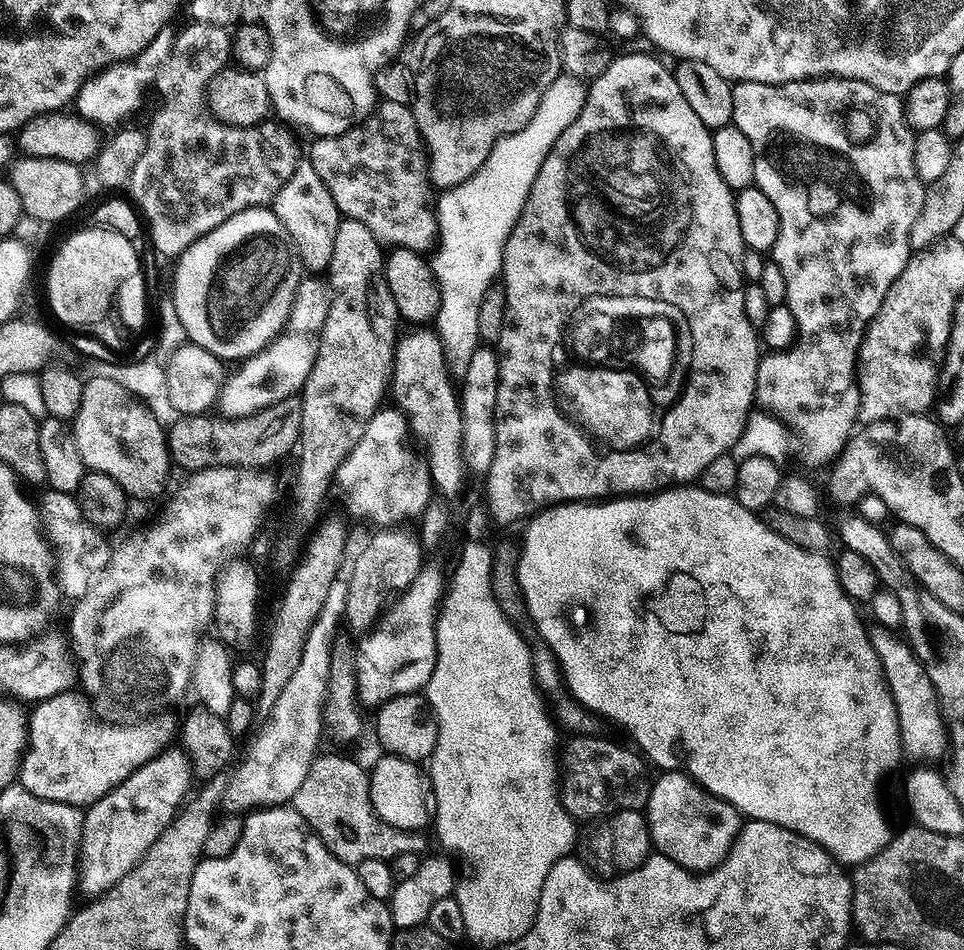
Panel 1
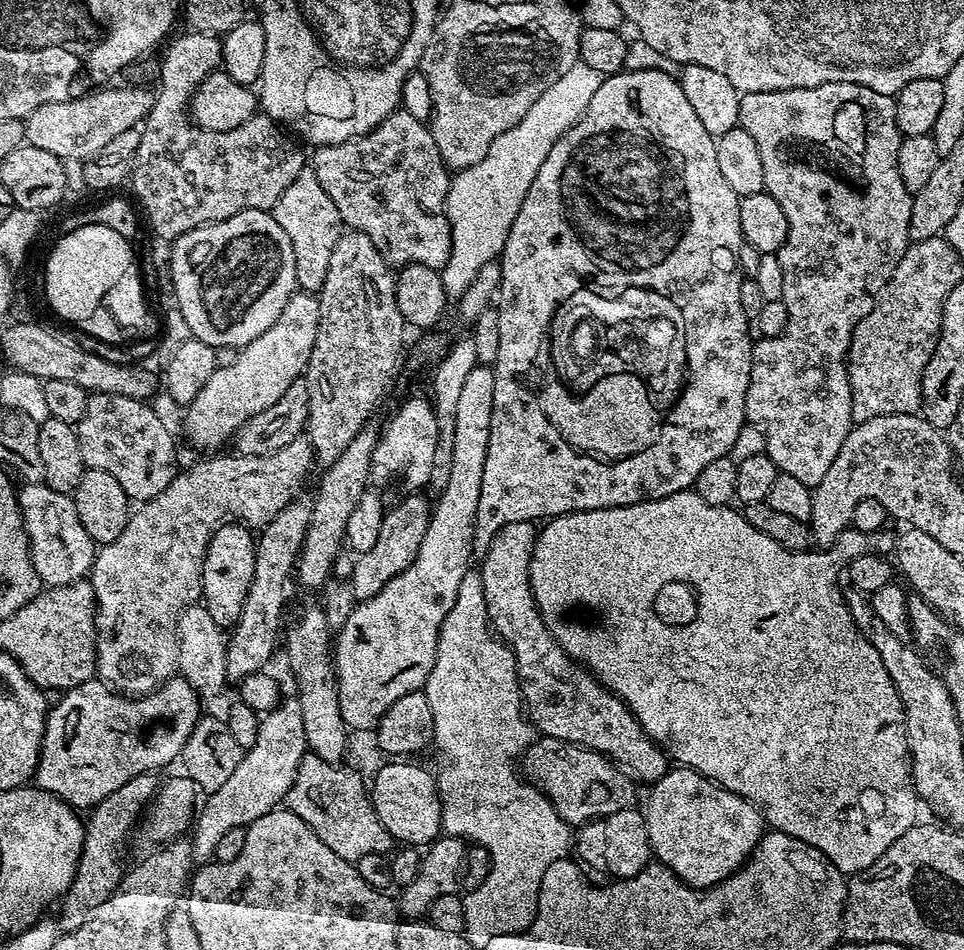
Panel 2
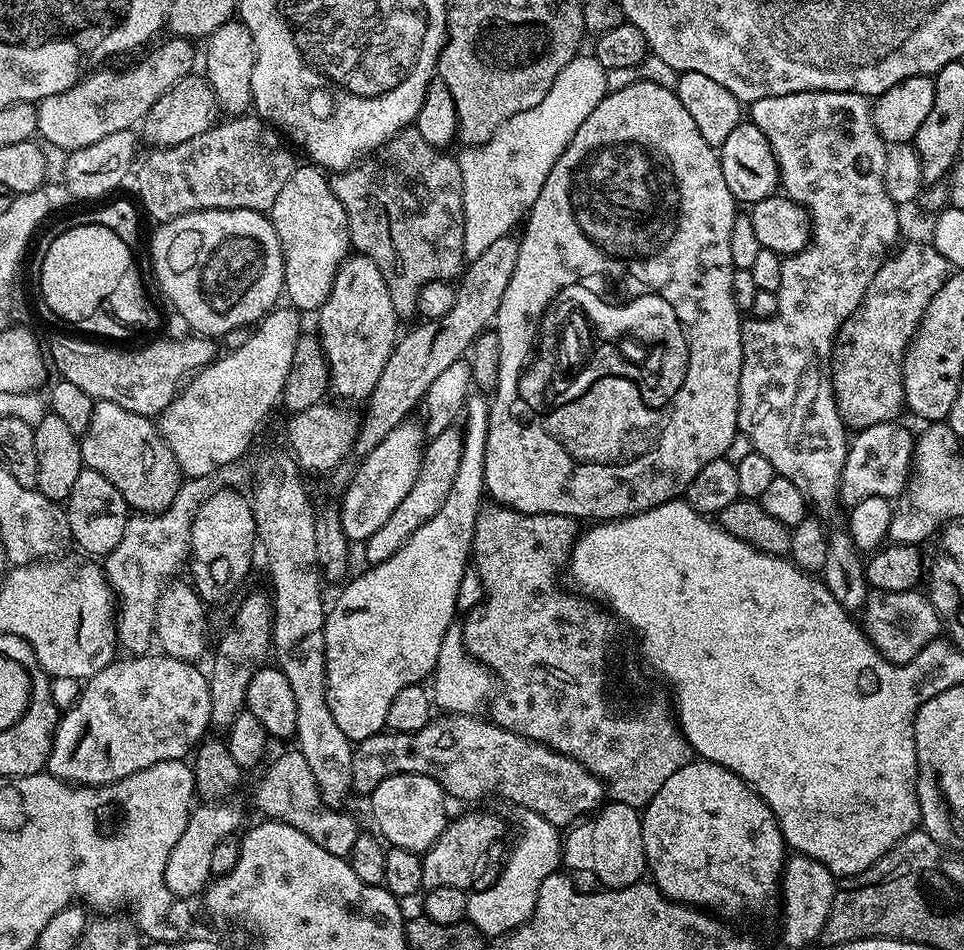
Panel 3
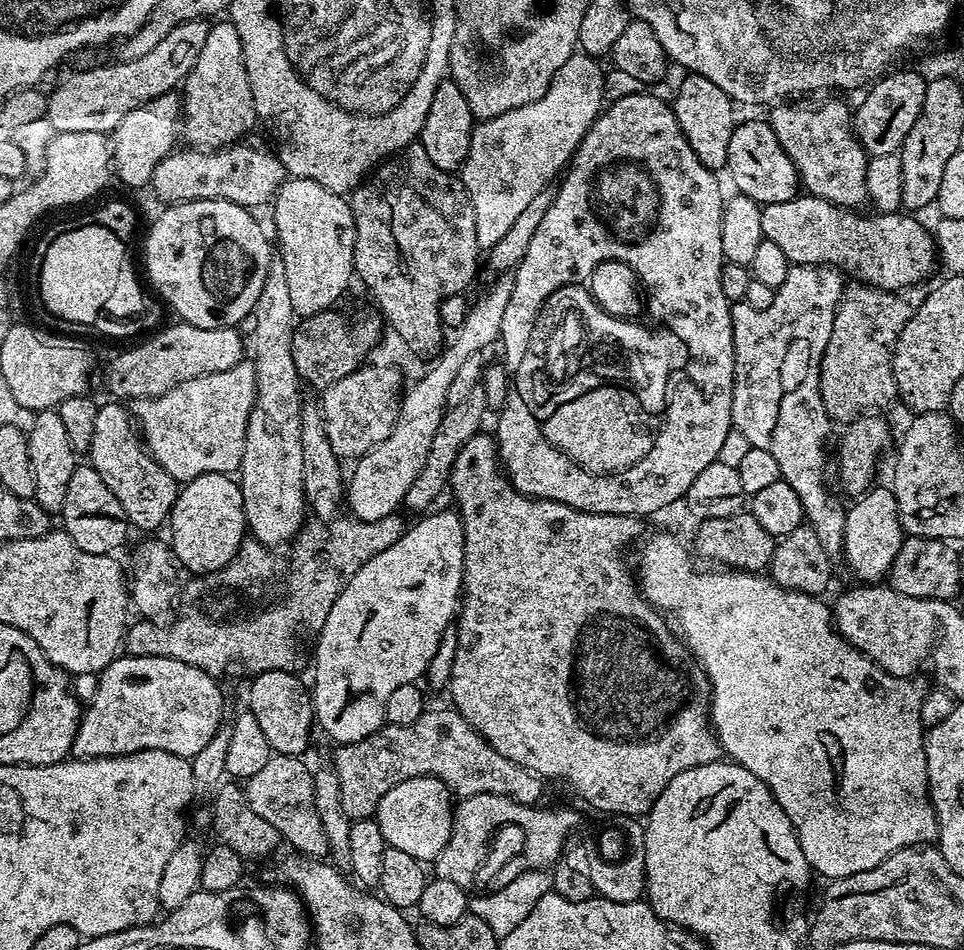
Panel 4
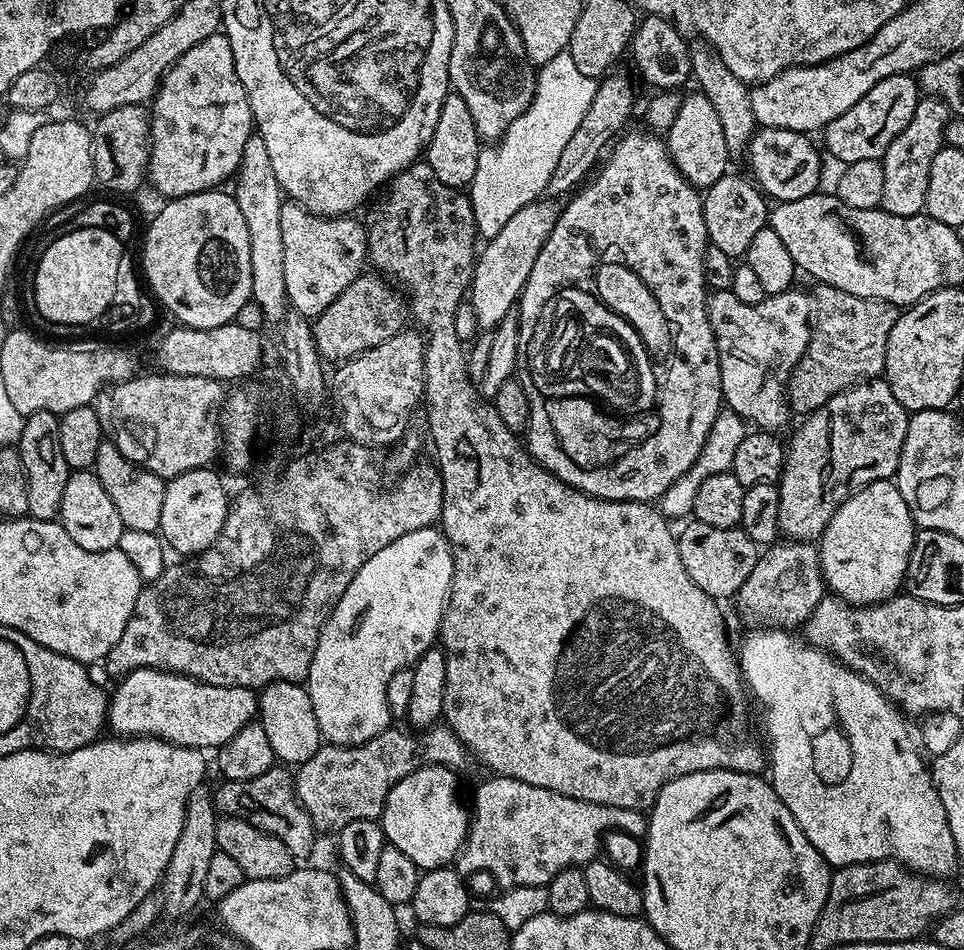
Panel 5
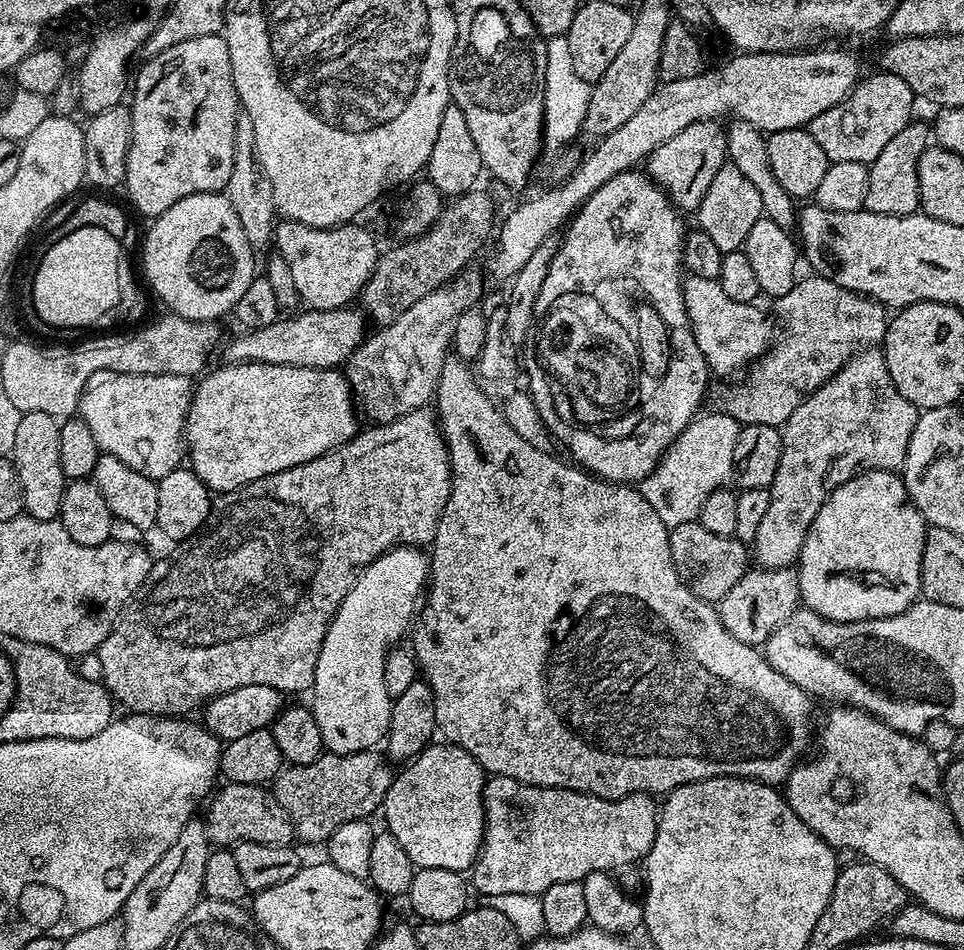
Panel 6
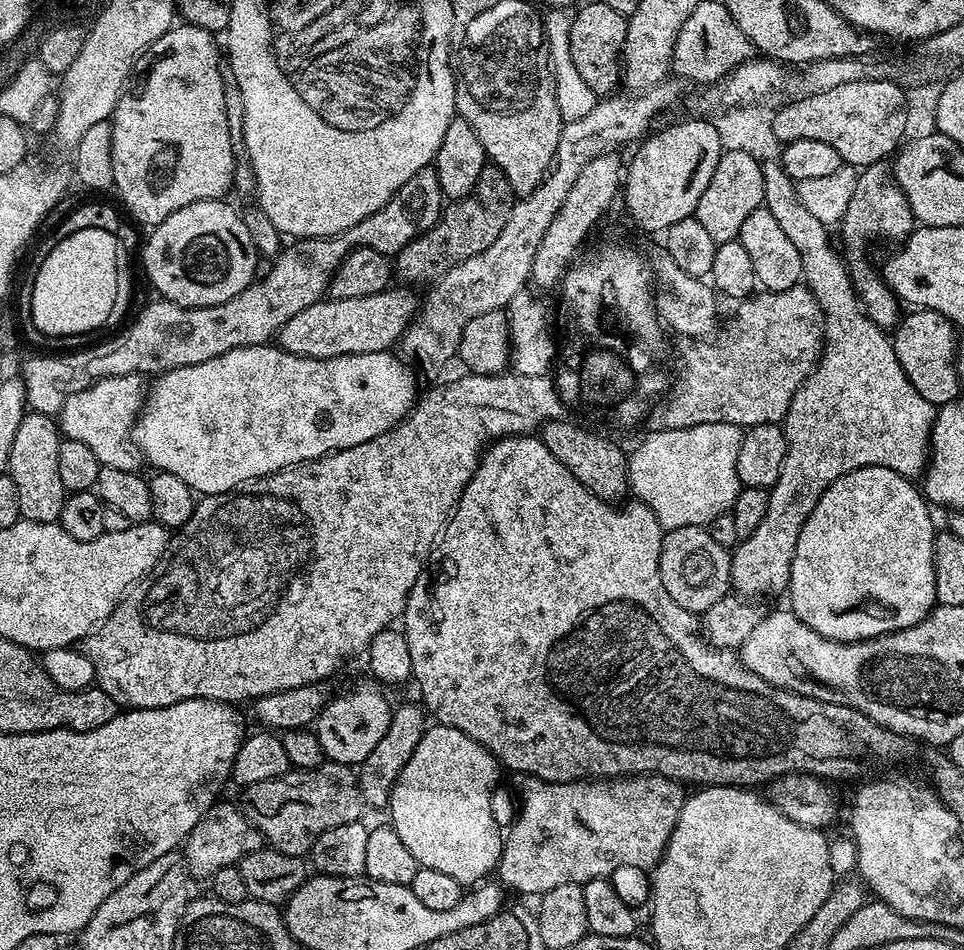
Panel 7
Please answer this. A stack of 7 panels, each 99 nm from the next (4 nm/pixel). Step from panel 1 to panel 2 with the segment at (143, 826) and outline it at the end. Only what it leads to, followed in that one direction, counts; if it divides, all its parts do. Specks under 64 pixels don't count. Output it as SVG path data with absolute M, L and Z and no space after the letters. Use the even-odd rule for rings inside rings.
M145 774L126 782L126 786L114 790L114 794L110 794L87 813L84 848L80 851L76 877L72 879L68 891L64 893L58 904L60 907L58 928L61 933L78 930L78 926L82 926L86 918L90 918L90 910L102 906L102 902L106 902L106 898L110 898L112 891L120 884L120 877L126 871L125 865L120 865L124 860L124 843L127 842L132 827L135 824L137 827L142 806L147 805L156 794L158 787L156 778L155 775Z

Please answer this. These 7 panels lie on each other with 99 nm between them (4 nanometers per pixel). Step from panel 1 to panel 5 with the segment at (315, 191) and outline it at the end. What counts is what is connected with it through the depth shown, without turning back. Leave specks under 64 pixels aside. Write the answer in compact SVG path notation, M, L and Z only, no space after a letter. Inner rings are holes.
M295 202L281 206L283 273L290 308L307 318L315 318L362 275L368 259L368 243L364 225L346 216L317 216Z

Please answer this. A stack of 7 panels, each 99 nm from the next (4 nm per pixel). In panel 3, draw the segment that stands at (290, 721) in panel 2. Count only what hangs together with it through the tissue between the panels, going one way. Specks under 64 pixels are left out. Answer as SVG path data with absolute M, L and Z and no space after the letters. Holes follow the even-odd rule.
M212 802L197 805L188 819L187 826L182 832L182 837L170 852L170 859L166 862L164 881L173 897L190 898L201 895L211 883L212 871L210 870L211 857L218 842L222 838L233 835L240 824L240 812L230 802Z

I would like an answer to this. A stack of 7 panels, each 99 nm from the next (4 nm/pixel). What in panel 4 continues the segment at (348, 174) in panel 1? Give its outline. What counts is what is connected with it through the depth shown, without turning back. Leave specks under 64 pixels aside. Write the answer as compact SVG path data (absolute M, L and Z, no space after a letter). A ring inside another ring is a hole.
M419 142L406 145L395 156L376 165L374 171L350 193L354 214L354 272L376 299L379 315L404 339L404 344L420 356L439 353L446 329L440 320L440 307L446 298L467 293L476 267L482 264L474 206L459 175L434 166Z

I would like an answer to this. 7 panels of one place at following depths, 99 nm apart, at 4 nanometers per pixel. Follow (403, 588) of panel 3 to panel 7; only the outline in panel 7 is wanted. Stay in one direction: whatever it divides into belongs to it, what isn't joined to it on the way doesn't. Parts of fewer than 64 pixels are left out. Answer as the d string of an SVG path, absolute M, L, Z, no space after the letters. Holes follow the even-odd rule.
M360 688L357 692L348 692L345 696L333 695L314 724L316 737L325 757L334 764L358 766L378 746L386 726L390 726L393 705L380 692L372 688Z

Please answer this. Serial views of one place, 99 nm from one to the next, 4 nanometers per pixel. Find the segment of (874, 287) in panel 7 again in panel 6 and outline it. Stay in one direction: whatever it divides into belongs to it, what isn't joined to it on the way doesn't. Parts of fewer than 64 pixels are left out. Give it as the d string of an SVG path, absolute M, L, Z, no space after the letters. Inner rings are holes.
M909 122L905 128L898 130L890 142L886 142L886 147L878 158L873 160L868 173L870 174L870 186L866 190L866 202L864 208L869 212L886 214L887 216L914 216L921 211L920 206L920 159L922 154L930 146L930 128L924 124Z

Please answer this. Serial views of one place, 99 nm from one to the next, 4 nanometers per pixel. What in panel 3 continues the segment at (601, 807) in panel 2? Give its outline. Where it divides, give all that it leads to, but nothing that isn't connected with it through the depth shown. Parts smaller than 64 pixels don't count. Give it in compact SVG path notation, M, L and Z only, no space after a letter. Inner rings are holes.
M440 714L417 732L385 730L359 741L352 754L353 789L371 794L378 782L394 774L422 774L440 783L451 799L480 800L497 792L502 799L517 804L517 809L546 818L557 830L575 825L605 803L603 782L586 766L508 732L491 719L480 718L476 714Z

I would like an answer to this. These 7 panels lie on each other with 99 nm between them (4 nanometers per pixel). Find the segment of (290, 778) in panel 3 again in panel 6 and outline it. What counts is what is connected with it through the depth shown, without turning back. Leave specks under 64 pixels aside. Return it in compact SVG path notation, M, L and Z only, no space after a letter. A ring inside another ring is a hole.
M225 783L223 787L220 793L217 791L207 801L208 816L206 815L204 820L204 829L208 831L208 839L213 845L235 846L244 840L262 842L270 846L288 846L293 843L294 833L288 817L276 807L263 787L255 784L230 783Z

